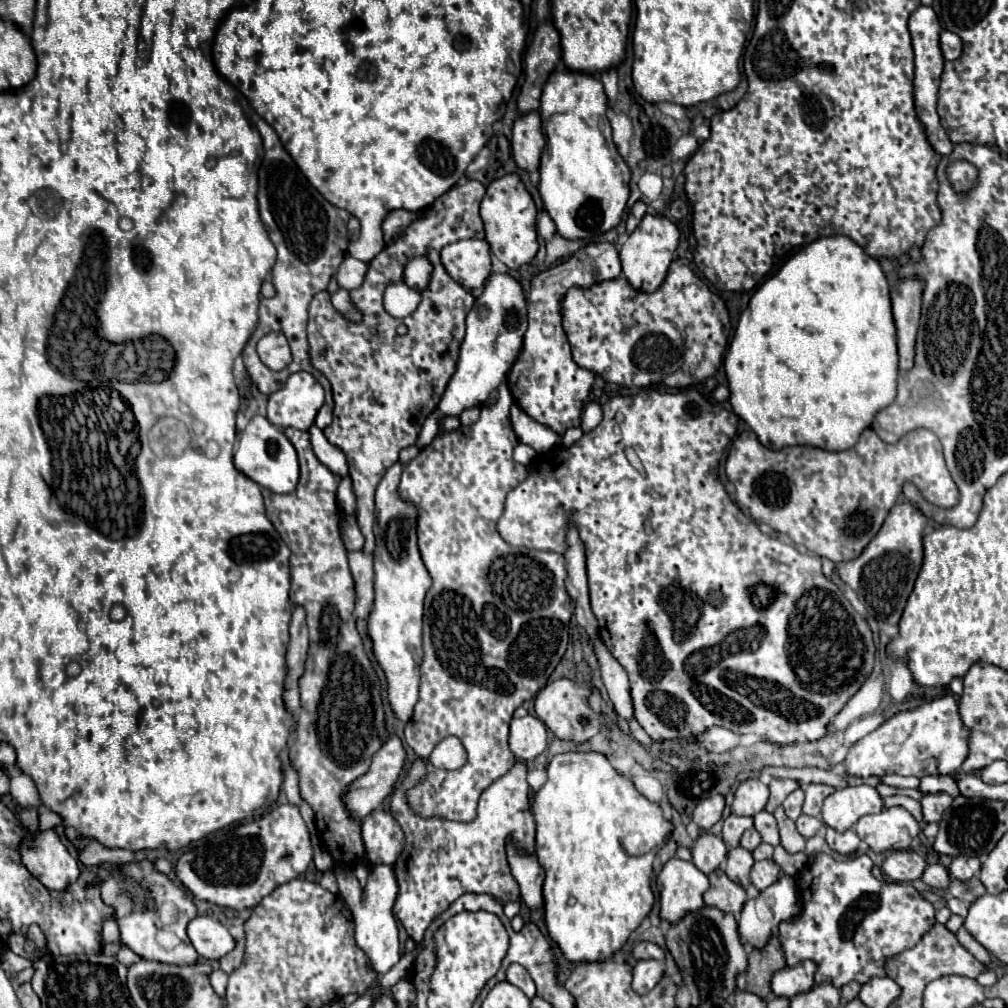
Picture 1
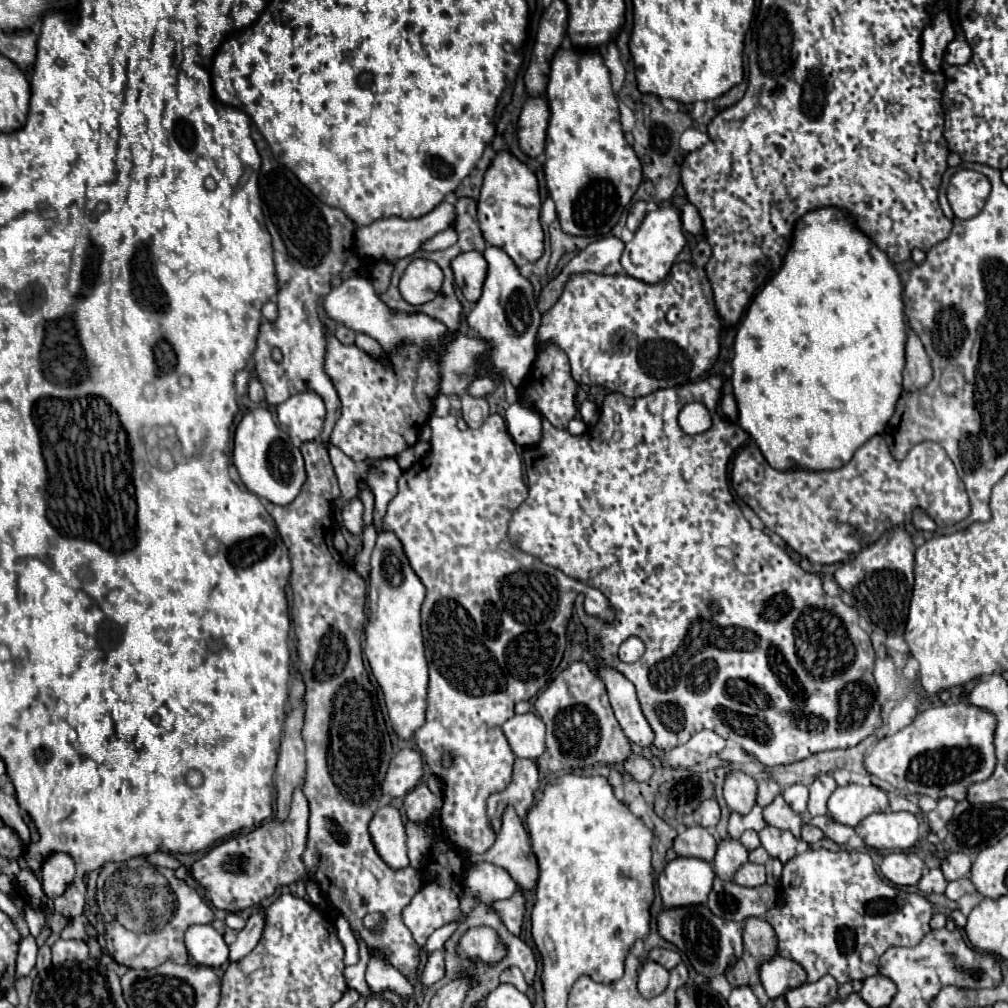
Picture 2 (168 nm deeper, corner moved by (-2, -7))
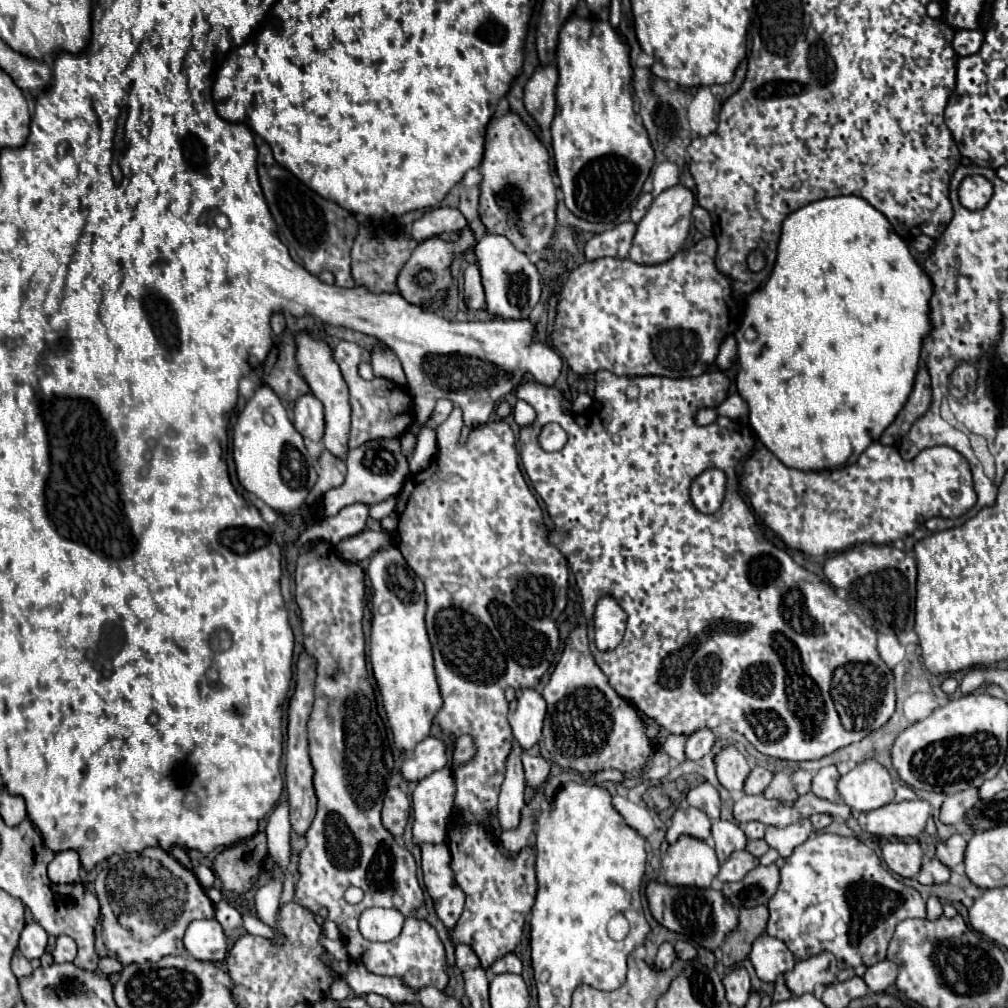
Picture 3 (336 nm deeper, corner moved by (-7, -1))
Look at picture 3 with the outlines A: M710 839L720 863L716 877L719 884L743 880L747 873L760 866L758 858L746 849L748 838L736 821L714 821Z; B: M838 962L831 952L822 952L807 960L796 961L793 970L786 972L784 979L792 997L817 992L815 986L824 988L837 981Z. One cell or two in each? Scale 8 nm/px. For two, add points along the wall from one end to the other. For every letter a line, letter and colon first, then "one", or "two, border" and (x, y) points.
A: two, border (745, 849), (736, 850), (720, 865)
B: one

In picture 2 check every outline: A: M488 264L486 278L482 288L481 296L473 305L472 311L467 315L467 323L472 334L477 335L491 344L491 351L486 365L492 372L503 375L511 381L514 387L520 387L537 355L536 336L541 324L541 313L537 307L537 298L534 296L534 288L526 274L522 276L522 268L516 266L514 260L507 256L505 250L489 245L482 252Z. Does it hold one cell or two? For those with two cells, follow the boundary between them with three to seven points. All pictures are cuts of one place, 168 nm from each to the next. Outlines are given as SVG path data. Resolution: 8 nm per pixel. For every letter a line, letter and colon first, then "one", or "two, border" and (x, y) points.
A: one

